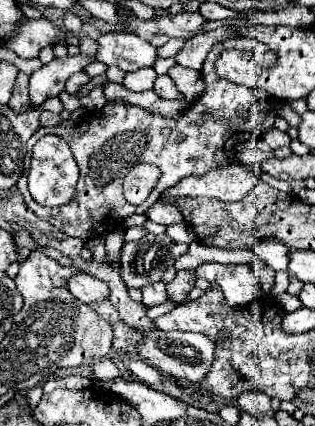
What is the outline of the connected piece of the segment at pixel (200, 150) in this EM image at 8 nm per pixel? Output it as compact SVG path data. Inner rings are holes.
M232 38L220 44L214 44L208 52L201 70L202 78L206 82L206 94L194 102L188 112L180 120L162 118L158 114L152 114L140 106L112 106L106 104L100 112L94 112L86 116L86 120L76 122L74 126L54 126L54 128L38 128L32 138L28 140L28 154L26 162L32 156L32 146L46 134L56 134L64 138L76 156L78 168L80 168L80 180L74 198L62 206L62 208L44 208L36 204L28 192L26 186L26 172L18 180L18 188L28 207L40 218L62 230L68 236L88 238L92 234L104 234L114 230L114 226L122 224L122 220L130 214L142 214L152 204L158 202L160 194L178 184L182 178L190 174L204 174L212 168L218 168L226 160L234 160L236 144L260 138L274 126L276 112L272 108L272 102L266 92L258 88L248 88L240 84L230 84L226 78L220 78L214 71L214 62L224 50L238 49L250 51L253 59L260 67L270 68L274 64L274 52L254 38ZM140 162L162 166L162 176L158 178L156 186L152 188L150 196L138 204L132 206L126 202L122 194L122 180L128 174L128 170Z

